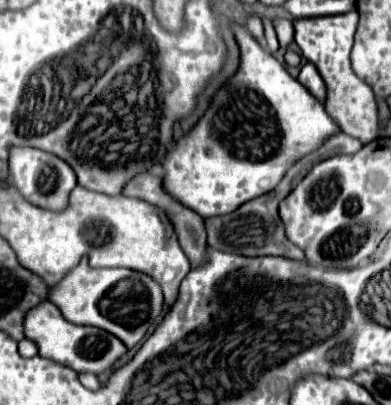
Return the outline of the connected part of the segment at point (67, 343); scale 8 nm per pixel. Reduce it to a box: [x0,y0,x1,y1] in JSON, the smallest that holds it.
[24,302,126,374]

